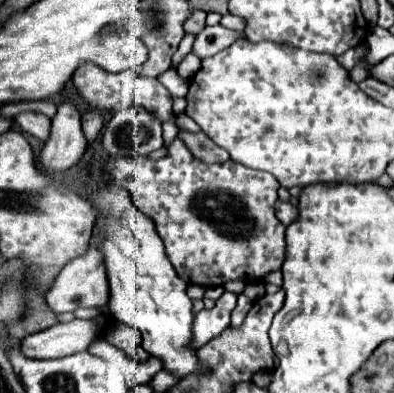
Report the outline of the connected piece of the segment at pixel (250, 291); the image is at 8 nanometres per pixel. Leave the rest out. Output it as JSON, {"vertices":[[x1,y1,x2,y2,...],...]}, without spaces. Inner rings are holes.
{"vertices":[[248,283,242,293,251,301,255,301,265,295,265,285,263,283]]}

